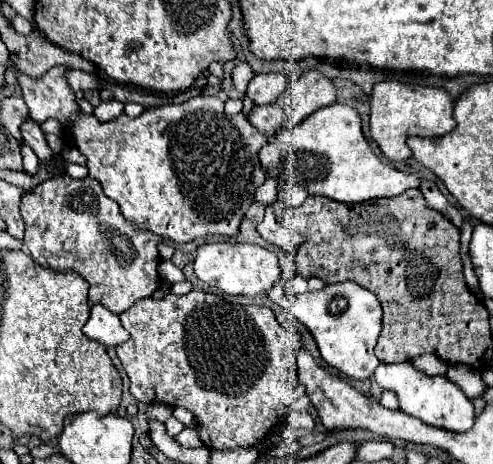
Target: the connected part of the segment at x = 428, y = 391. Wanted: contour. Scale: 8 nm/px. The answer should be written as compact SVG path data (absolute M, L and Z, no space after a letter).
M403 362L398 364L380 363L373 377L375 382L379 382L381 388L391 390L391 392L397 394L399 408L403 412L423 420L429 426L445 428L445 430L451 430L451 432L465 432L473 426L475 414L473 414L471 400L447 376L427 376L425 372L413 368L411 362Z

